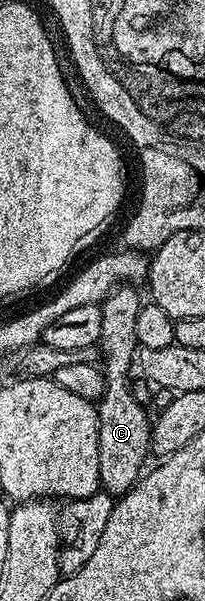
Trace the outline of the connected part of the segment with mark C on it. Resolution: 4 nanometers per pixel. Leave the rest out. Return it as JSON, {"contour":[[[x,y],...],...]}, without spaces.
{"contour":[[[119,286],[100,303],[102,326],[99,364],[105,373],[105,389],[103,398],[95,404],[99,434],[99,478],[101,488],[114,498],[124,496],[141,479],[146,467],[145,459],[151,456],[153,439],[151,416],[145,413],[144,406],[137,401],[129,385],[129,371],[134,371],[135,357],[139,351],[135,322],[139,319],[143,297],[137,291],[133,286]]]}

